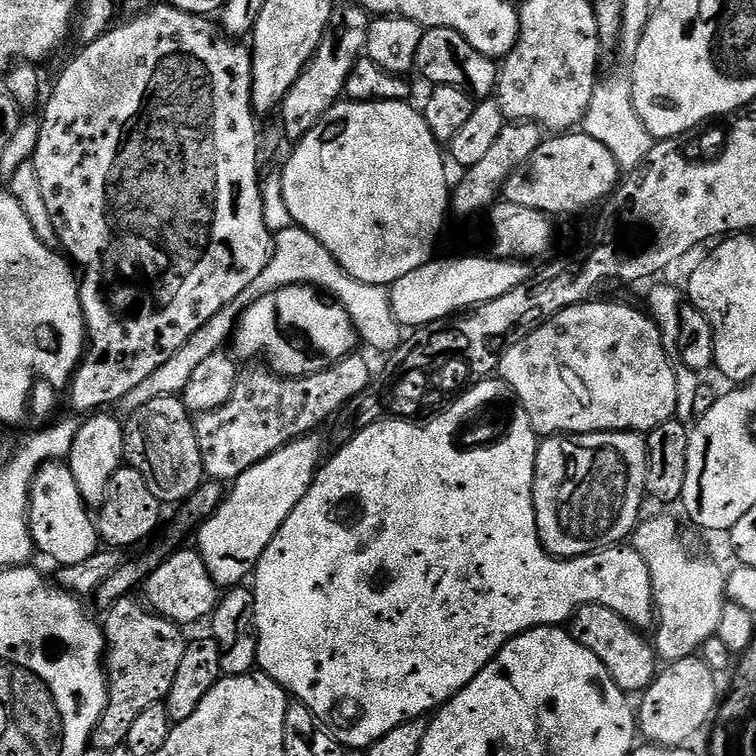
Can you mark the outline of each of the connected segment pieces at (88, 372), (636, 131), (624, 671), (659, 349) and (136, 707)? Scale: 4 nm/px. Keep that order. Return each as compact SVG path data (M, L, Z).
M164 2L164 4L158 5L157 8L155 6L149 7L147 10L139 13L135 18L132 18L129 24L117 23L115 26L109 27L108 31L100 35L94 42L83 45L79 49L81 52L61 70L60 77L57 78L56 85L53 86L52 93L48 96L48 101L46 101L47 96L43 101L43 104L45 103L44 116L41 115L39 117L40 133L38 134L38 146L34 150L30 163L34 166L34 170L38 174L38 186L42 186L42 198L46 202L46 210L50 210L52 232L54 236L60 239L61 245L59 244L59 247L67 253L71 263L78 269L80 301L82 302L82 310L84 311L86 340L90 345L90 350L85 351L84 359L76 367L76 373L72 376L70 385L72 408L76 412L96 414L101 410L111 409L108 408L111 404L119 405L123 402L130 394L130 390L134 390L134 386L142 386L142 382L146 382L146 378L150 378L150 374L154 374L154 370L158 370L158 366L166 366L166 362L170 362L170 358L174 358L174 354L178 350L182 350L182 346L186 346L186 342L190 342L190 338L197 330L202 330L202 326L214 314L218 314L218 310L234 304L236 299L242 294L242 290L246 290L246 286L250 286L250 282L254 282L254 278L258 278L258 274L262 274L262 270L266 270L266 266L272 257L274 233L266 226L262 172L260 174L260 156L256 153L260 148L260 140L256 137L256 119L258 119L258 116L252 106L252 53L247 43L227 35L223 27L217 26L215 23L212 25L212 22L209 17L195 16L189 12L178 10L171 2Z
M627 75L608 76L599 81L590 98L588 113L584 116L582 131L590 138L598 138L610 154L618 162L622 170L636 170L644 163L650 154L654 138L646 130L646 126L638 118L638 110L634 110L632 101L632 81Z
M601 604L582 606L572 615L570 631L577 642L586 646L586 650L590 650L590 654L594 654L594 658L598 658L602 666L606 666L610 678L614 678L614 682L624 693L643 694L656 681L658 657L653 641L649 637L647 640L644 637L647 635L630 622L626 622L626 618L614 614L614 610Z
M589 302L570 306L558 314L554 314L545 324L539 324L534 331L522 342L518 342L506 354L502 354L500 367L498 369L499 379L506 381L511 395L516 395L516 404L526 410L530 418L532 428L537 437L547 438L561 434L579 434L581 432L639 432L647 434L652 432L662 422L673 419L676 414L676 403L678 402L678 386L676 385L676 370L673 361L668 361L669 349L664 343L664 335L658 330L647 311L631 308L628 304L596 304Z
M123 596L107 609L105 616L108 617L102 620L108 705L98 726L92 731L91 747L101 748L104 754L124 747L132 724L149 706L167 701L170 686L174 686L174 678L178 675L178 665L182 663L186 637L180 633L183 632L181 625L156 615L137 600L132 596Z

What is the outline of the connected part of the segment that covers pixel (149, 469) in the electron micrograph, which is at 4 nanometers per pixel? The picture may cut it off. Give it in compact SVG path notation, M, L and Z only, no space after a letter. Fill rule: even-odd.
M159 396L135 409L124 424L124 458L165 505L186 502L205 483L202 450L198 450L193 413L180 396Z

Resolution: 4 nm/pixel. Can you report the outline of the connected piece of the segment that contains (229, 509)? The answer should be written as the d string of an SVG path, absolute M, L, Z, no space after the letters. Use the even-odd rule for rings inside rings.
M309 434L298 438L258 462L258 466L250 466L250 470L246 470L246 474L239 476L231 485L220 507L199 525L200 557L221 589L243 585L247 581L244 579L247 576L249 579L255 573L256 564L262 558L266 546L270 546L274 534L278 534L290 510L294 510L294 506L302 502L306 490L310 490L312 479L325 455L318 437Z

